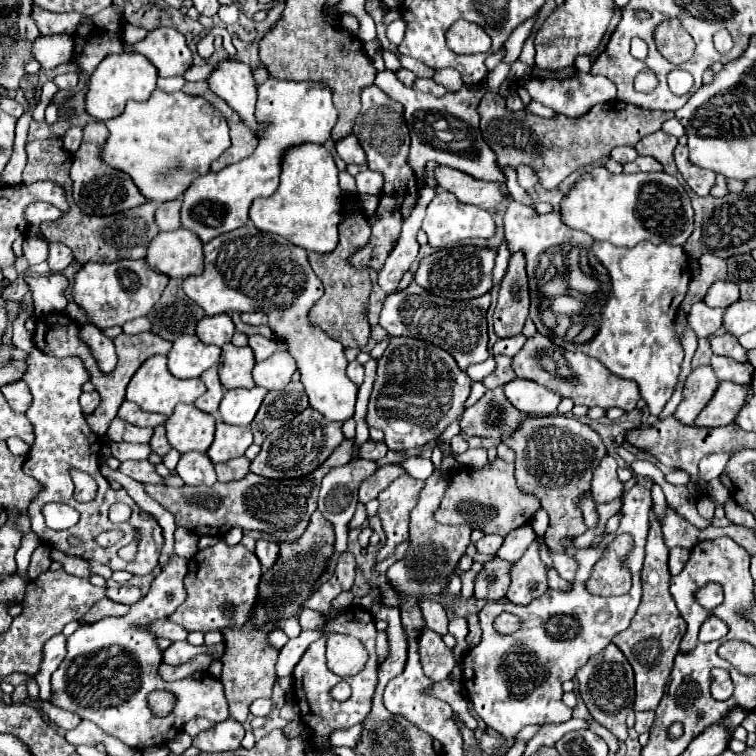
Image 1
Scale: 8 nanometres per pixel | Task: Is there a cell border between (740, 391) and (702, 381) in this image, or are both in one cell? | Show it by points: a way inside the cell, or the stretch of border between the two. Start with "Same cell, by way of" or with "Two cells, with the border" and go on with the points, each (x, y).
Two cells, with the border (694, 424), (697, 415), (703, 411), (707, 403), (715, 396), (720, 380)

